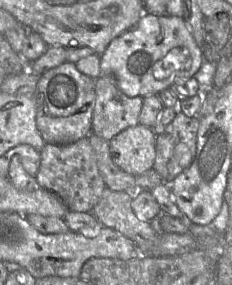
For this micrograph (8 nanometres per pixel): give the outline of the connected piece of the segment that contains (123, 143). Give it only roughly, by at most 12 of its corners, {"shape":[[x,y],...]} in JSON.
{"shape":[[141,124],[109,141],[114,163],[135,177],[156,158],[156,133]]}

